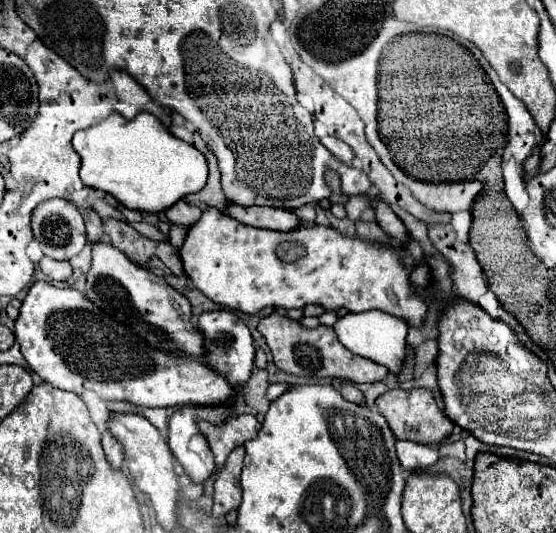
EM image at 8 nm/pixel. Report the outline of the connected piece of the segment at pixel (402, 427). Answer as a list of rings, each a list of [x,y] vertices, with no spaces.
[[[393,389],[383,393],[377,399],[377,409],[379,413],[387,419],[393,435],[397,439],[405,439],[405,441],[415,441],[415,443],[423,443],[423,445],[441,445],[451,433],[453,433],[453,421],[437,407],[433,391],[431,389]]]

